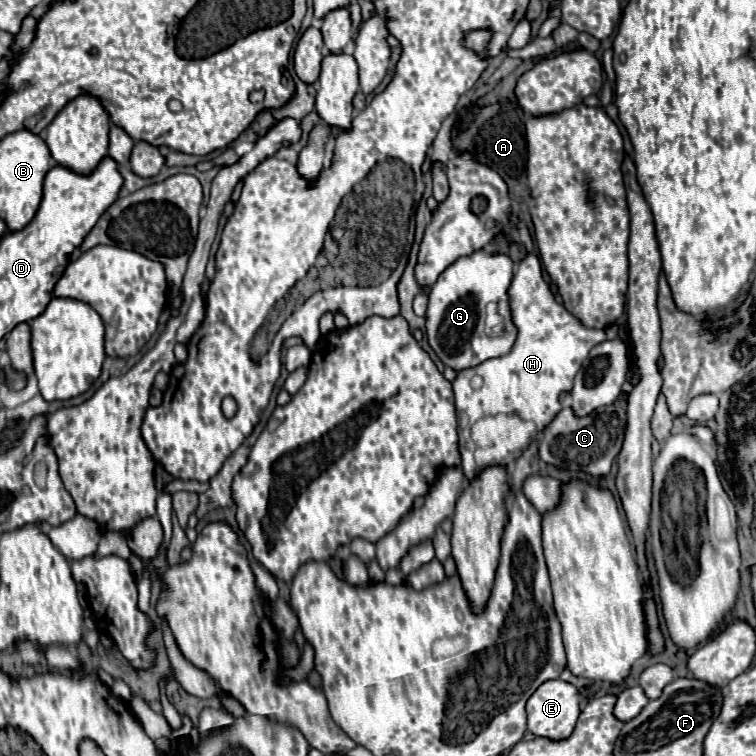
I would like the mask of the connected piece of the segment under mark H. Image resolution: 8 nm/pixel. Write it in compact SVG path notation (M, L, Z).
M528 253L516 267L512 285L508 289L508 297L510 297L510 311L512 311L512 321L518 329L518 337L510 349L510 353L502 355L502 357L494 357L488 359L476 367L470 369L462 369L458 371L456 379L454 379L454 395L456 395L456 413L458 413L458 435L460 435L460 455L462 455L462 469L466 479L474 479L482 467L474 461L474 443L470 439L470 427L488 415L498 415L498 413L514 413L524 421L532 421L536 425L538 431L542 431L554 417L556 413L562 409L560 407L560 393L570 393L572 383L574 383L574 375L578 373L582 361L588 357L590 349L598 343L602 343L606 339L606 333L602 329L590 329L584 327L572 313L566 311L564 305L560 305L548 283L542 277L542 265L536 253Z

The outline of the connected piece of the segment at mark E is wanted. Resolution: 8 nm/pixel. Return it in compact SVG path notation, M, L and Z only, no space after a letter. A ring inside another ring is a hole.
M562 679L544 681L526 703L528 731L538 737L570 737L580 715L578 689Z

